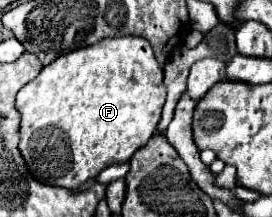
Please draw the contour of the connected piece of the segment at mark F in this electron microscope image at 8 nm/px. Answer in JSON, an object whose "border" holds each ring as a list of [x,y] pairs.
{"border":[[[120,36],[120,38],[106,38],[94,46],[86,46],[82,50],[74,50],[68,52],[60,58],[56,58],[52,64],[48,64],[46,68],[42,68],[42,72],[38,74],[38,78],[34,78],[34,82],[28,82],[20,92],[18,92],[18,112],[22,114],[22,122],[20,122],[20,152],[30,168],[30,172],[34,174],[34,178],[38,182],[46,182],[52,186],[82,186],[88,180],[96,178],[98,172],[102,172],[106,166],[110,164],[124,164],[132,158],[132,154],[136,150],[140,150],[156,132],[156,126],[160,122],[160,112],[162,106],[166,102],[166,86],[162,84],[162,68],[154,58],[154,52],[148,44],[148,40],[140,38],[140,36]]]}

